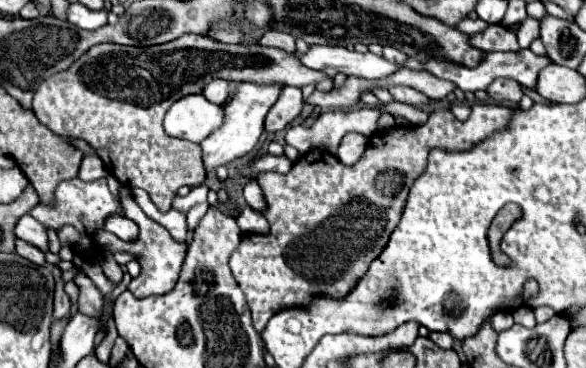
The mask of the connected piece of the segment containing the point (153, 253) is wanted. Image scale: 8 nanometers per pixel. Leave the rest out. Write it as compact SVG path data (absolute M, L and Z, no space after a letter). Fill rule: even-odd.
M121 185L119 189L120 201L122 201L122 207L124 207L124 213L128 219L132 219L138 227L140 227L140 235L136 241L122 241L118 239L114 233L108 233L108 231L100 231L96 235L96 245L102 247L102 249L108 249L112 253L130 253L138 259L142 271L138 277L134 277L128 285L128 291L132 291L136 297L150 297L150 295L162 295L162 293L168 293L170 289L174 289L176 281L178 281L178 273L180 273L180 265L182 265L182 257L186 255L186 243L176 243L168 229L164 229L162 225L158 225L156 221L152 221L150 217L146 217L142 213L142 209L136 205L136 201L132 199L131 191L128 187Z

